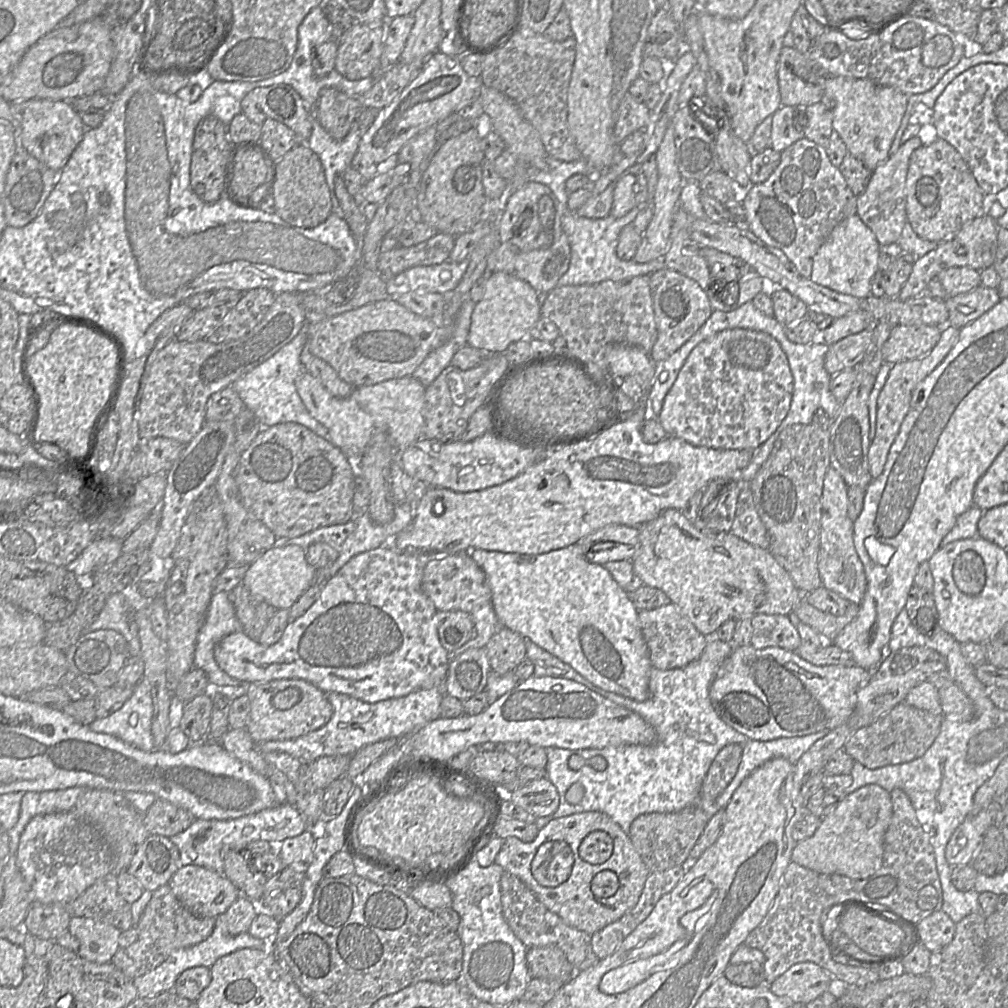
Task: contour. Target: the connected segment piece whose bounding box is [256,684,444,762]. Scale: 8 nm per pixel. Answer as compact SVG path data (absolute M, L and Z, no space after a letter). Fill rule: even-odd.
M443 684L375 703L363 702L346 694L327 692L326 697L333 708L333 714L324 726L297 738L266 741L256 745L261 753L285 752L302 762L312 762L323 756L353 755L366 745L405 736L418 725L426 725L440 718L443 696Z

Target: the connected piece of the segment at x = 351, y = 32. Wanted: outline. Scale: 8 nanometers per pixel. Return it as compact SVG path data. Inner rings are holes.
M355 23L341 33L335 69L352 81L373 76L384 50L384 26Z

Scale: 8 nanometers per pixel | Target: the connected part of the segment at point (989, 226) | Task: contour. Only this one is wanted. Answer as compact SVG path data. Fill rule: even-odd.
M983 215L968 222L953 238L938 243L934 250L917 259L912 264L912 273L898 296L890 298L905 301L923 294L933 278L936 278L941 271L951 267L970 267L981 271L993 266L998 249L998 229L996 219L990 215Z

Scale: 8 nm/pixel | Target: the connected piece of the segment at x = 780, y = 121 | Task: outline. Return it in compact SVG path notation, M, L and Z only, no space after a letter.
M782 105L772 115L770 146L777 152L805 137L801 122L805 120L806 109Z

